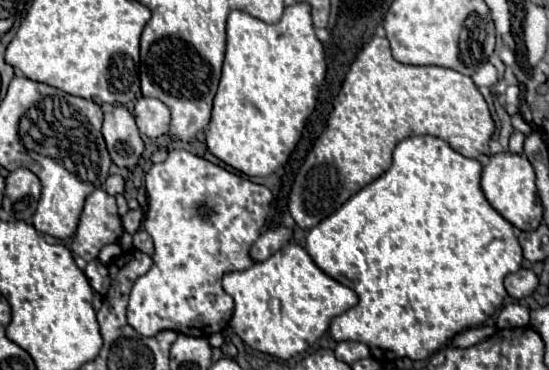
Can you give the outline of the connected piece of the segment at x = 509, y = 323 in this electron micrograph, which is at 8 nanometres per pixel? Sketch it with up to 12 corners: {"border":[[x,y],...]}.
{"border":[[509,303],[497,317],[499,329],[527,327],[529,309]]}

